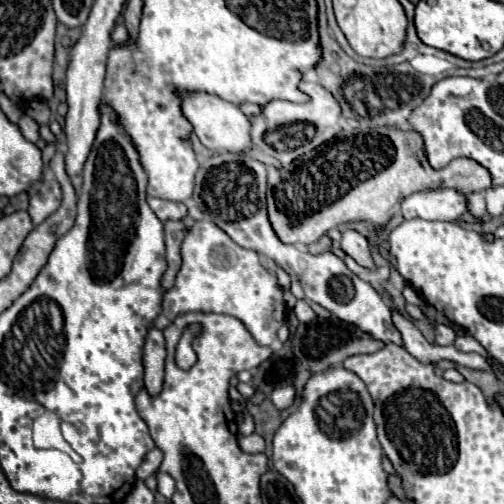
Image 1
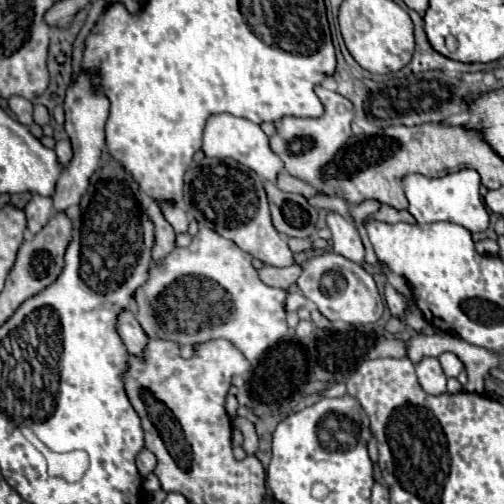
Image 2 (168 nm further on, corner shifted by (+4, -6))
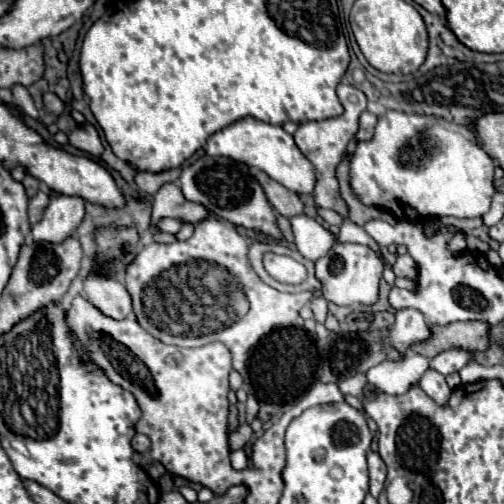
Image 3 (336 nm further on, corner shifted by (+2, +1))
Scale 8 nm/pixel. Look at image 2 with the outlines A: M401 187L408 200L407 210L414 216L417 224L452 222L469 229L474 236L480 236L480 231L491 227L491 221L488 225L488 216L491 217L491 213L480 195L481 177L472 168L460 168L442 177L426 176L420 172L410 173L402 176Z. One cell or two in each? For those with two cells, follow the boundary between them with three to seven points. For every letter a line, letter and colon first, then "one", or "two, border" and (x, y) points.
A: one

